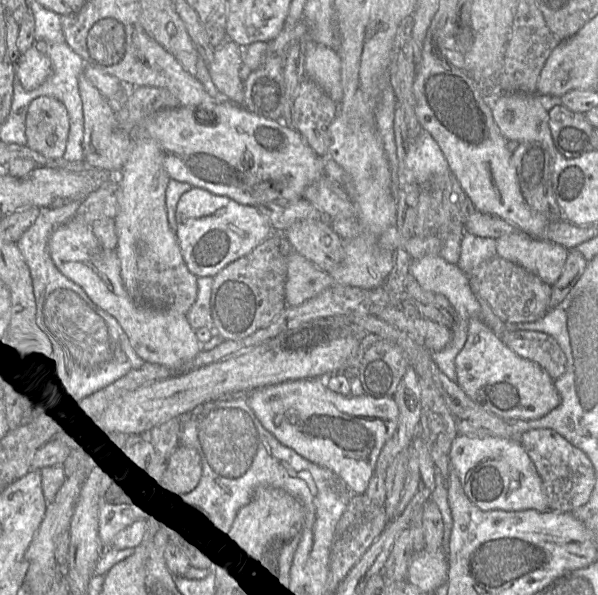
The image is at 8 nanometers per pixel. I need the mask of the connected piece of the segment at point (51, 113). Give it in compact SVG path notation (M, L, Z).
M44 95L30 104L27 145L51 158L63 158L71 141L71 123L62 98Z

